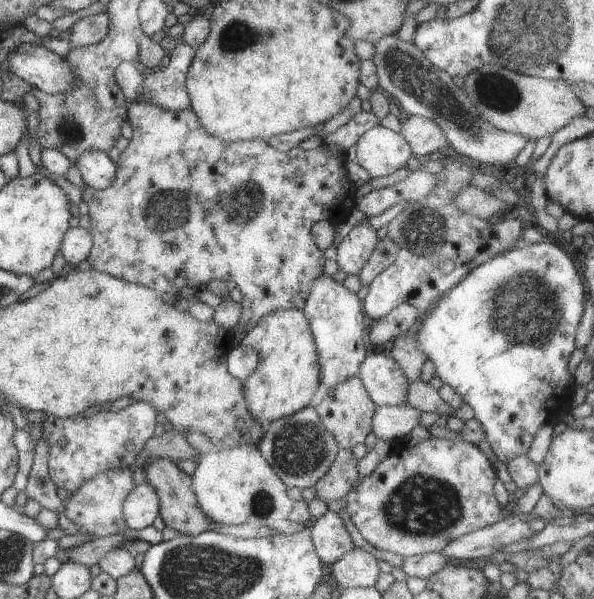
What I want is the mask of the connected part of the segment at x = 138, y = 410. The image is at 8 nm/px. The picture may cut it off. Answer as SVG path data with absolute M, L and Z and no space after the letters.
M135 401L121 411L110 408L90 417L82 417L82 414L64 418L47 416L41 424L44 441L48 441L50 449L47 463L50 479L58 488L74 491L82 482L90 481L98 473L133 467L138 453L154 436L156 415L152 405Z

